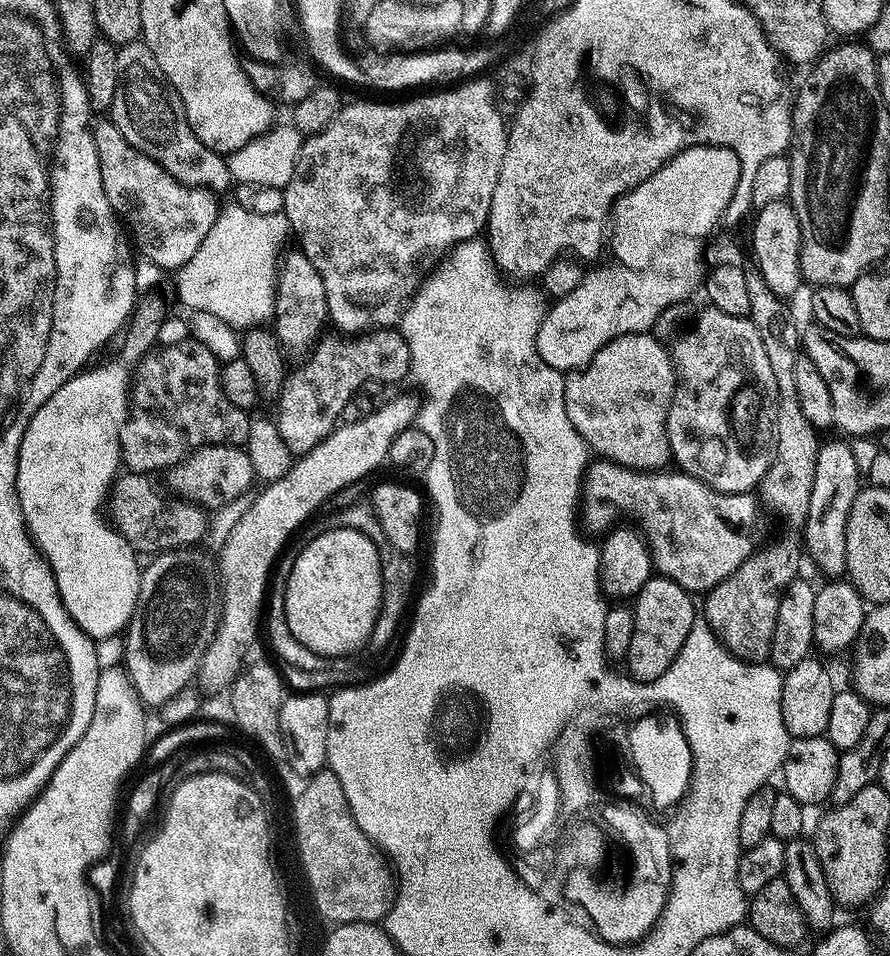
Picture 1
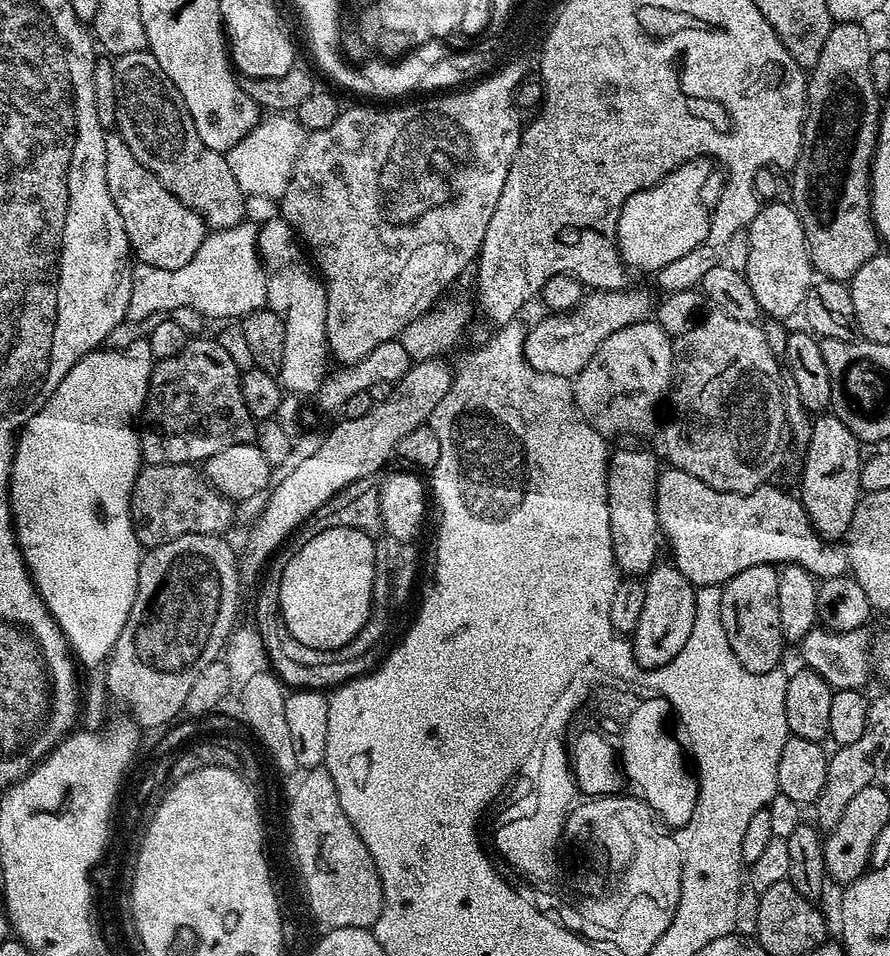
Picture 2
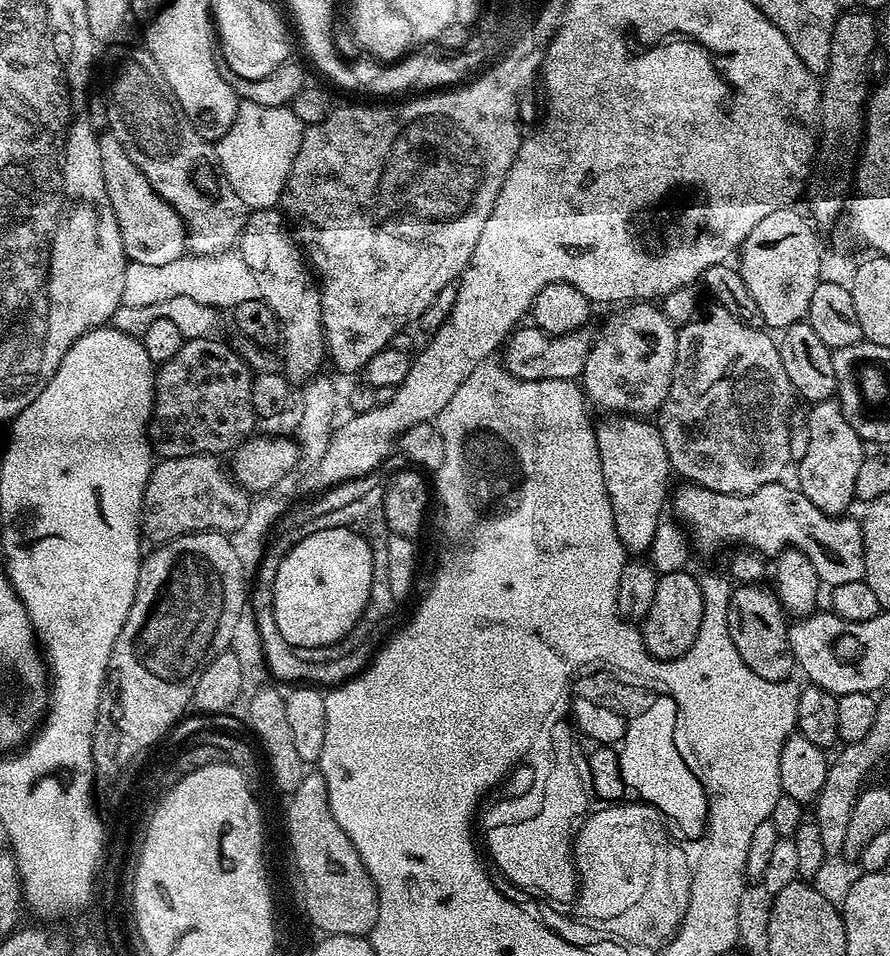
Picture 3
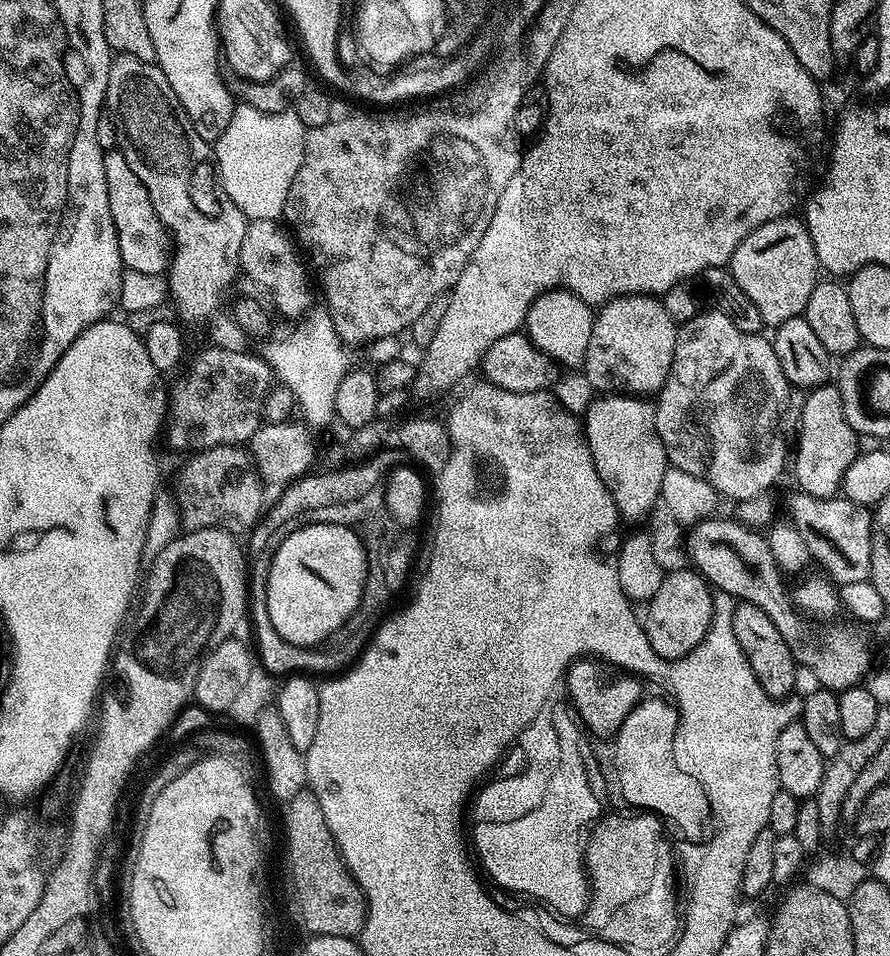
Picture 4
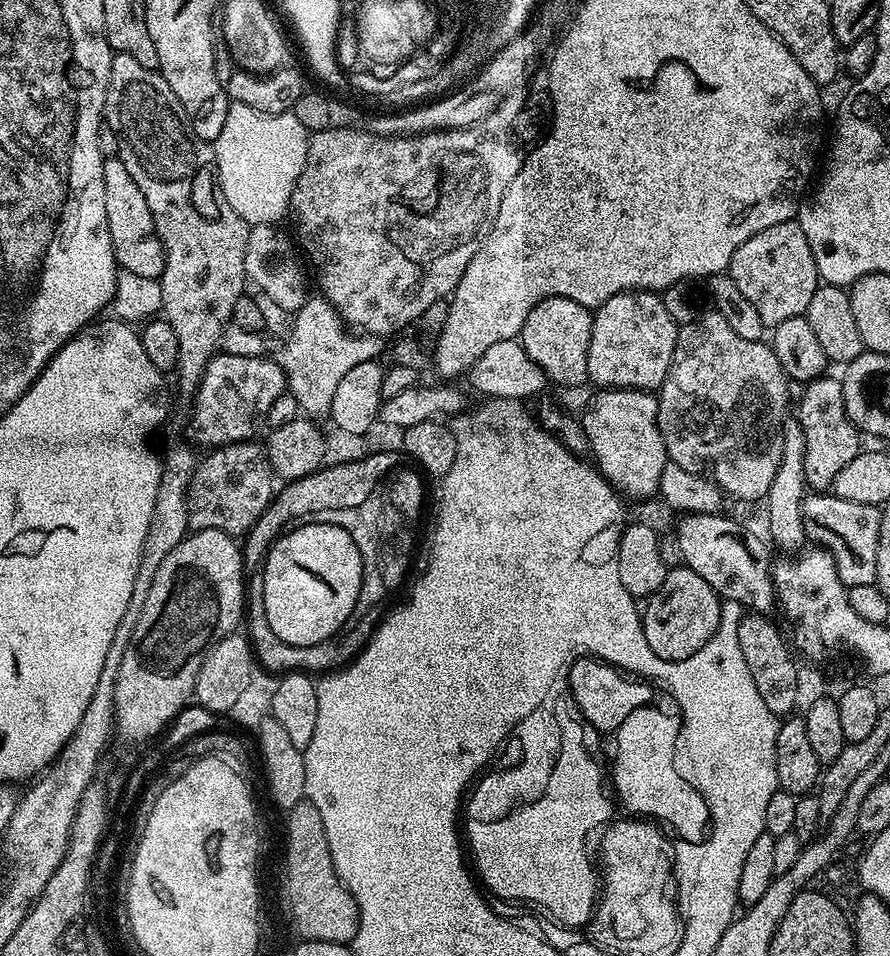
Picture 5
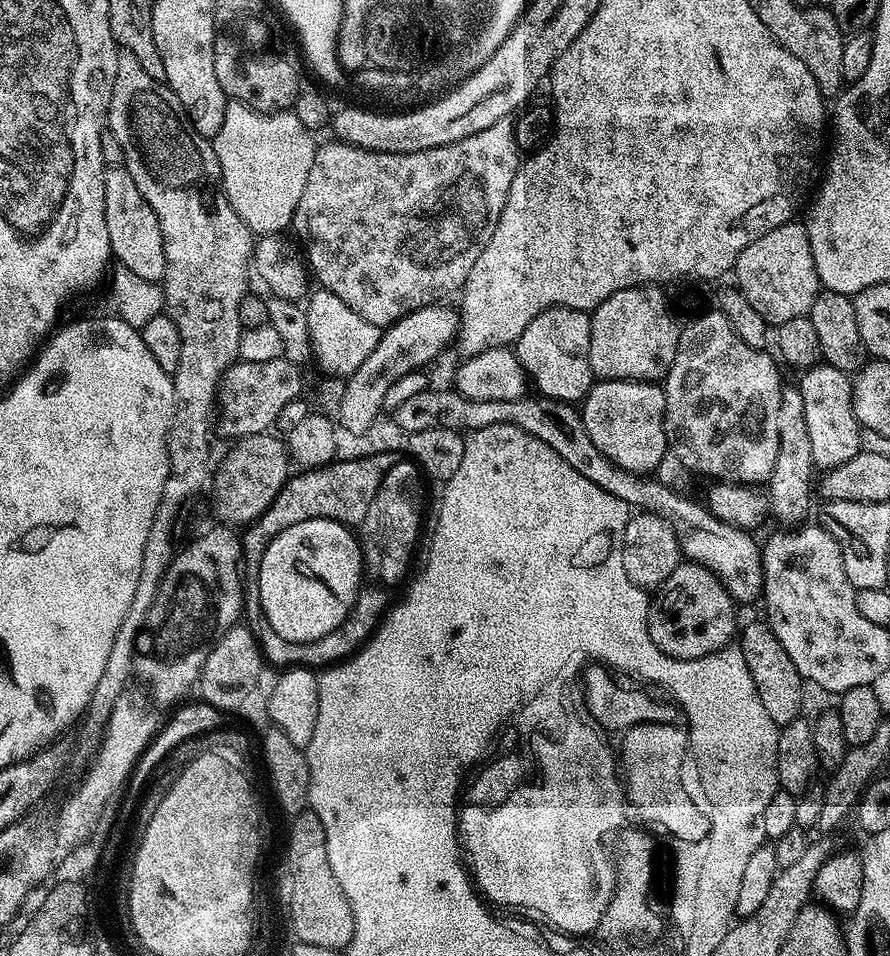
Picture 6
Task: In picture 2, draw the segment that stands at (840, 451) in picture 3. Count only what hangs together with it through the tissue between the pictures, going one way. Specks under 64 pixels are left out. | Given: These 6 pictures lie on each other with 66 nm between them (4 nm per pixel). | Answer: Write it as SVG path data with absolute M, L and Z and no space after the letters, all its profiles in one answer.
M820 414L812 421L812 437L806 446L804 473L800 476L798 499L804 505L816 532L829 542L840 542L848 535L854 510L862 495L859 448L861 441L835 414Z

